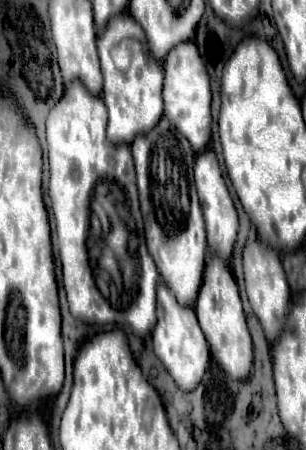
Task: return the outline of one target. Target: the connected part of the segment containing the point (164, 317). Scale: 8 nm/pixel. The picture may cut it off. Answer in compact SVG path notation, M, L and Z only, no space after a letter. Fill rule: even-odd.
M162 282L158 284L158 304L156 304L158 322L152 330L152 342L154 342L154 354L160 358L160 362L166 366L168 374L176 380L176 384L182 390L192 390L200 384L208 362L210 362L210 350L208 342L198 326L196 312L190 306L178 304L176 296L170 292L170 288Z

